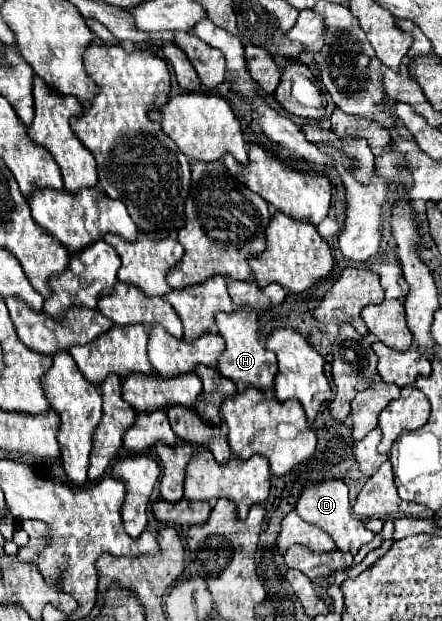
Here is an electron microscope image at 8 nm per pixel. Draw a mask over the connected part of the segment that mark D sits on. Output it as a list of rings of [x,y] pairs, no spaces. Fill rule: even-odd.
[[[325,480],[325,482],[317,482],[317,484],[305,484],[305,488],[303,488],[303,492],[301,492],[299,500],[297,500],[295,512],[303,520],[323,528],[335,540],[337,548],[343,550],[343,552],[357,554],[359,548],[365,542],[371,542],[373,536],[375,536],[373,532],[365,530],[361,520],[353,518],[351,504],[349,504],[349,498],[347,498],[347,484],[343,480]]]

